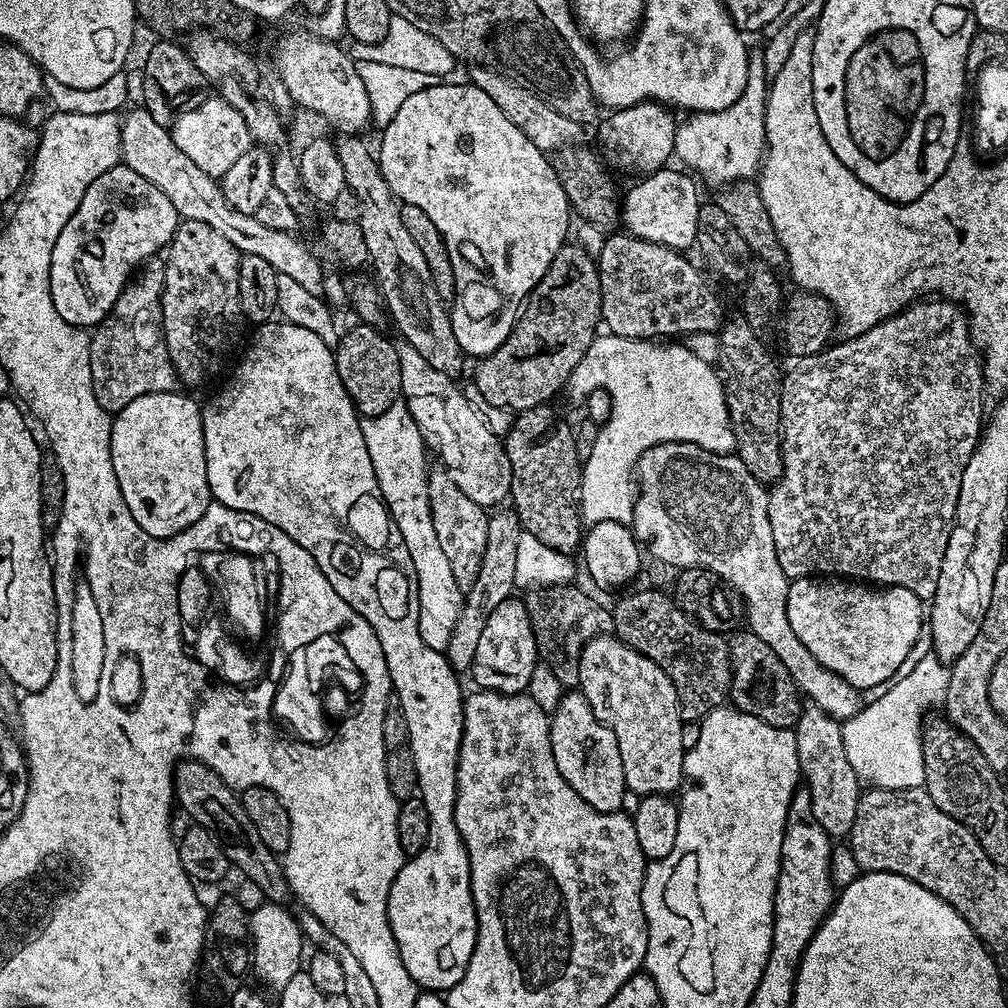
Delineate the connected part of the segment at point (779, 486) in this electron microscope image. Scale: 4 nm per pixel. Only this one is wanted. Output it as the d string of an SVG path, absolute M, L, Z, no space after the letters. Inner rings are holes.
M943 298L921 299L902 309L897 316L866 330L866 334L858 334L843 342L845 344L833 343L813 356L799 357L795 361L796 369L785 371L780 381L780 449L784 452L784 473L771 485L768 494L770 530L774 534L778 562L790 578L835 574L840 578L905 588L921 602L928 602L938 590L938 574L942 574L942 558L946 554L946 542L950 542L952 523L956 517L962 472L966 462L970 462L970 454L976 448L986 420L982 356L972 338L970 321L964 309L959 303Z

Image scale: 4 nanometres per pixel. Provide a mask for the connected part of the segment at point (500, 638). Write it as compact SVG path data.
M509 598L499 603L486 618L482 634L479 635L478 650L475 651L470 669L475 687L486 692L501 692L507 696L523 693L537 663L536 639L523 599Z

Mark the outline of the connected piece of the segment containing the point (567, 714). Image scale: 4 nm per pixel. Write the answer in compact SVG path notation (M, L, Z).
M579 690L563 693L555 712L550 716L552 749L558 770L582 798L590 802L599 812L619 812L623 806L624 771L622 754L618 754L618 742L614 734L594 716L594 710L587 704Z

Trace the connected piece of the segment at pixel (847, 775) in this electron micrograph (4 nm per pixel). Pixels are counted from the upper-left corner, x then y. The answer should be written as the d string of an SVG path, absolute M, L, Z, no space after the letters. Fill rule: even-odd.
M810 702L801 709L799 721L793 732L801 777L810 794L814 818L826 830L828 836L839 838L851 835L862 795L862 783L848 760L841 723Z

